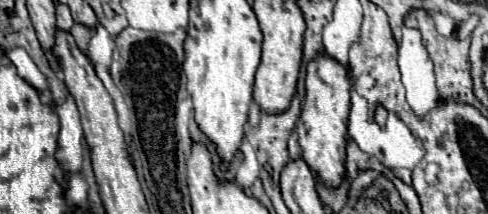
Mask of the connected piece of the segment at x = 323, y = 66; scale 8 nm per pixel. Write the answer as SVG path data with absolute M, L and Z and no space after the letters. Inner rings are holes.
M326 52L318 54L308 62L306 72L306 96L302 104L302 114L296 122L296 130L300 136L300 150L306 164L318 172L326 186L334 188L340 184L344 174L344 158L346 158L346 122L350 112L350 90L352 80L348 68L330 58Z

